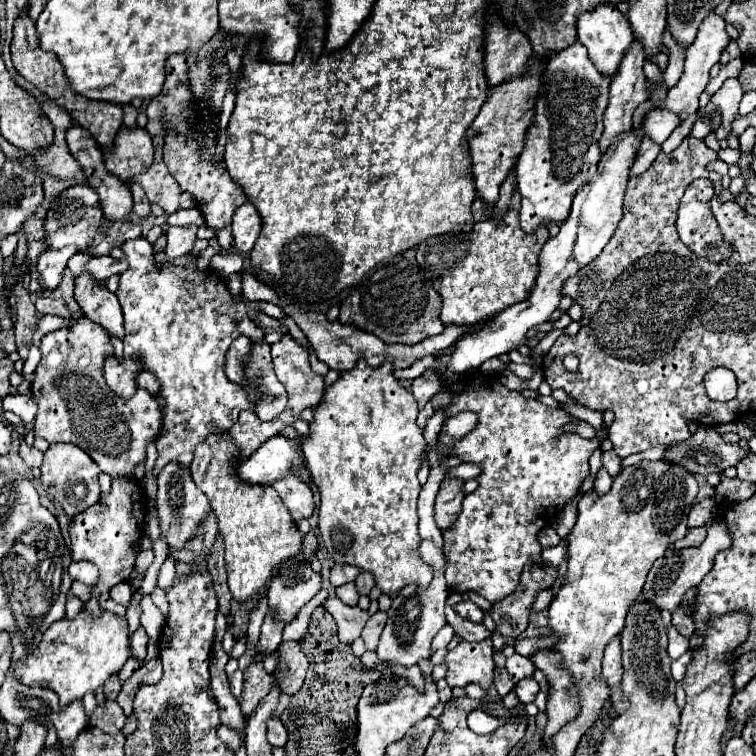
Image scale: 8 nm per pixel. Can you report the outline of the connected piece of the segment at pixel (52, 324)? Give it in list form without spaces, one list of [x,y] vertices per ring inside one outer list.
[[[45,314],[38,322],[37,330],[33,336],[32,345],[39,347],[41,339],[45,334],[67,326],[75,320],[77,319],[74,317],[60,318],[58,316]]]

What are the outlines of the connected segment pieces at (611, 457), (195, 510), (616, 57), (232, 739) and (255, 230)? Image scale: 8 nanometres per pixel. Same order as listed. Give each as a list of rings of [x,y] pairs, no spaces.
[[[614,450],[610,452],[602,452],[602,466],[610,472],[610,476],[616,476],[622,468],[620,468],[620,458]]]
[[[162,468],[158,474],[158,496],[156,496],[156,504],[160,510],[160,528],[162,528],[162,536],[168,538],[168,546],[170,548],[184,548],[184,544],[190,540],[190,536],[196,532],[198,524],[204,522],[204,518],[210,512],[210,502],[206,498],[206,494],[192,482],[190,476],[190,468]]]
[[[606,2],[602,6],[598,6],[596,10],[584,12],[578,18],[576,28],[578,28],[578,40],[588,48],[588,54],[590,54],[590,60],[594,62],[594,66],[602,74],[612,76],[618,70],[618,66],[620,66],[620,62],[622,62],[628,46],[634,40],[634,34],[632,34],[632,28],[630,28],[628,18],[616,6],[612,6],[612,4]]]
[[[220,726],[218,728],[218,736],[220,736],[220,740],[224,740],[224,744],[228,746],[228,748],[232,748],[234,752],[240,748],[240,744],[242,744],[242,734],[236,734],[236,730],[232,730],[232,728],[228,728],[228,726]]]
[[[250,202],[242,204],[232,218],[232,236],[236,242],[236,250],[248,254],[254,248],[260,230],[262,230],[262,218],[258,210]]]

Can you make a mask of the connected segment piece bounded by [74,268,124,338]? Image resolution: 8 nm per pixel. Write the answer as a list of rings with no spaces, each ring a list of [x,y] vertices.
[[[86,268],[76,276],[74,298],[80,304],[86,318],[100,324],[108,332],[124,338],[124,318],[122,306],[114,292],[110,292],[104,284],[100,284]]]

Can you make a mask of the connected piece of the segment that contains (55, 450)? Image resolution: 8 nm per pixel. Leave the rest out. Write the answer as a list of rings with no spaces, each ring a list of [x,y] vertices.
[[[52,444],[44,452],[44,462],[40,466],[40,480],[42,484],[60,500],[64,512],[72,518],[78,512],[90,508],[98,498],[100,498],[100,484],[98,484],[98,474],[100,468],[96,462],[78,446],[72,444]]]

